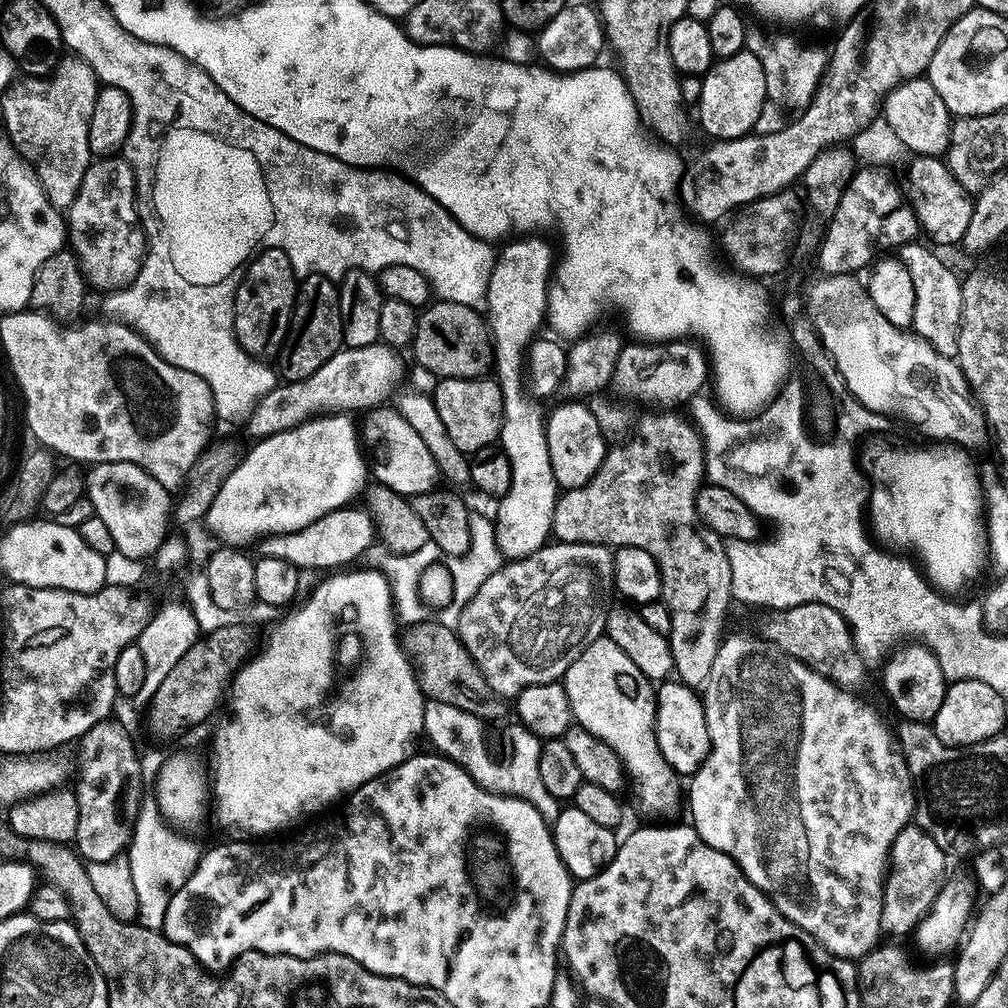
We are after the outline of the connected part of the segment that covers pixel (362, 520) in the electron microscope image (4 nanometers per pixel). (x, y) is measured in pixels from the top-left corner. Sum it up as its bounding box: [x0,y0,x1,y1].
[262,506,373,570]

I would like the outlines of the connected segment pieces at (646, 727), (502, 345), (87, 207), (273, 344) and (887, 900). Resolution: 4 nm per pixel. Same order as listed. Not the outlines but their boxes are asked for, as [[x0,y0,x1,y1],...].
[[562,638,682,816],[486,238,558,561],[66,162,144,294],[232,248,298,362],[880,822,945,936]]

